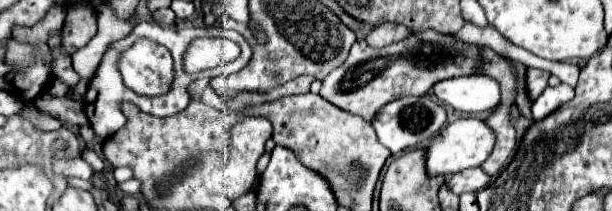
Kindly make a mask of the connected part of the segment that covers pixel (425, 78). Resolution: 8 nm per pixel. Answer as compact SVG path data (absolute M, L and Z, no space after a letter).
M422 31L412 33L406 41L382 49L370 49L370 45L364 41L356 41L348 59L322 79L320 97L344 111L372 121L374 113L378 113L386 101L406 95L422 97L432 89L434 83L442 79L472 75L476 71L478 67L474 67L474 45L462 45L454 35Z

